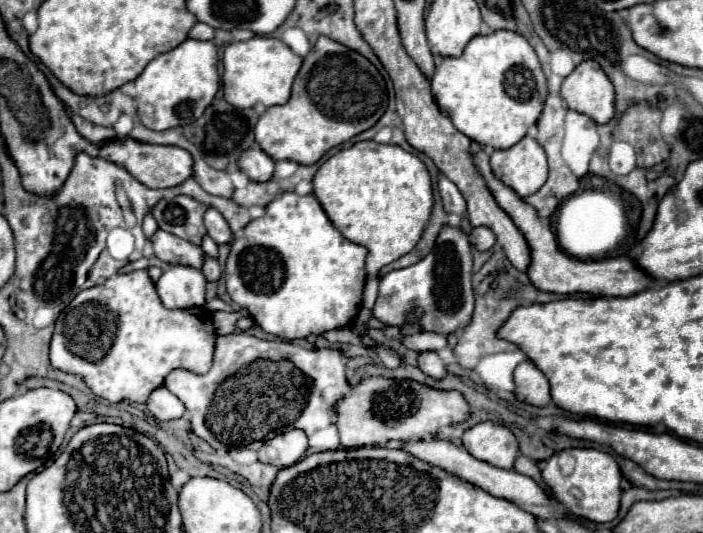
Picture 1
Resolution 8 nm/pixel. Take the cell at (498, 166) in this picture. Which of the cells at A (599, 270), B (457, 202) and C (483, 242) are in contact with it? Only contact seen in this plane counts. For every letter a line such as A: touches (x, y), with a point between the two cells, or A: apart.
A: touches (500, 180)
B: apart
C: apart

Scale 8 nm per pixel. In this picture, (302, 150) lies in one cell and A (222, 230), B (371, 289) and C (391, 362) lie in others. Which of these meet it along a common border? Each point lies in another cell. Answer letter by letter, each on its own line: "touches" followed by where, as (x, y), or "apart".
A: apart
B: apart
C: apart

